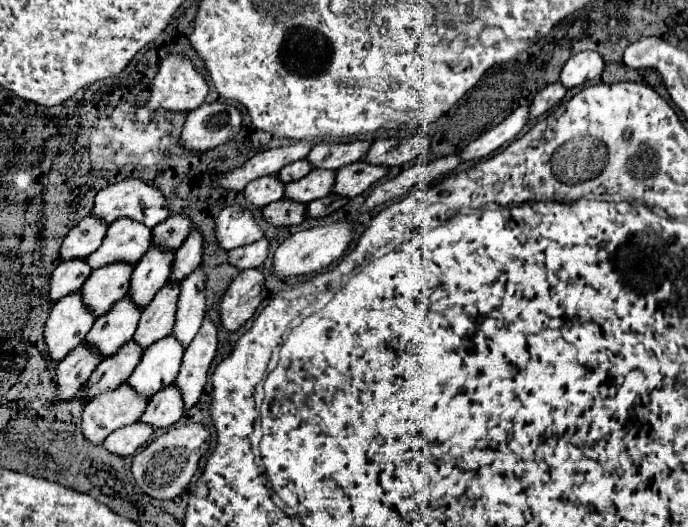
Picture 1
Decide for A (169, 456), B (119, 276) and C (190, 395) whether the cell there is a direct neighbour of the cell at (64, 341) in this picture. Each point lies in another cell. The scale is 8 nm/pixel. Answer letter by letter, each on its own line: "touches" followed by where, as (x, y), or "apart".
A: apart
B: touches (84, 307)
C: apart

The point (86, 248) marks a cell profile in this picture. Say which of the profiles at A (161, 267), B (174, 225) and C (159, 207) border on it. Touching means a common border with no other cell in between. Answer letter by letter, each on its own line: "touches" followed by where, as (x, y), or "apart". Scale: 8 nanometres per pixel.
A: apart
B: apart
C: touches (98, 221)

